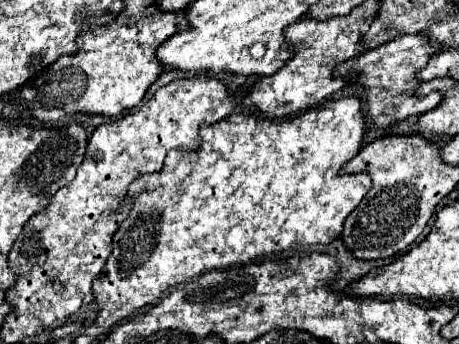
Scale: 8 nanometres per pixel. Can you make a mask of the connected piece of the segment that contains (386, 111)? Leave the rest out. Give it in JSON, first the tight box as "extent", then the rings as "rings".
{"extent":[336,32,442,128],"rings":[[[420,32],[420,34],[410,34],[410,36],[400,36],[394,38],[370,52],[364,52],[360,56],[356,56],[352,62],[344,62],[336,68],[336,74],[346,74],[346,72],[360,72],[360,76],[356,78],[356,82],[360,86],[364,86],[366,96],[368,96],[368,116],[370,120],[378,126],[378,128],[386,128],[392,122],[404,120],[412,114],[424,114],[432,108],[436,108],[442,102],[442,94],[440,92],[430,92],[424,98],[416,96],[418,86],[422,84],[416,74],[420,68],[424,68],[428,64],[428,60],[434,54],[440,54],[440,46],[428,38],[428,34]]]}

